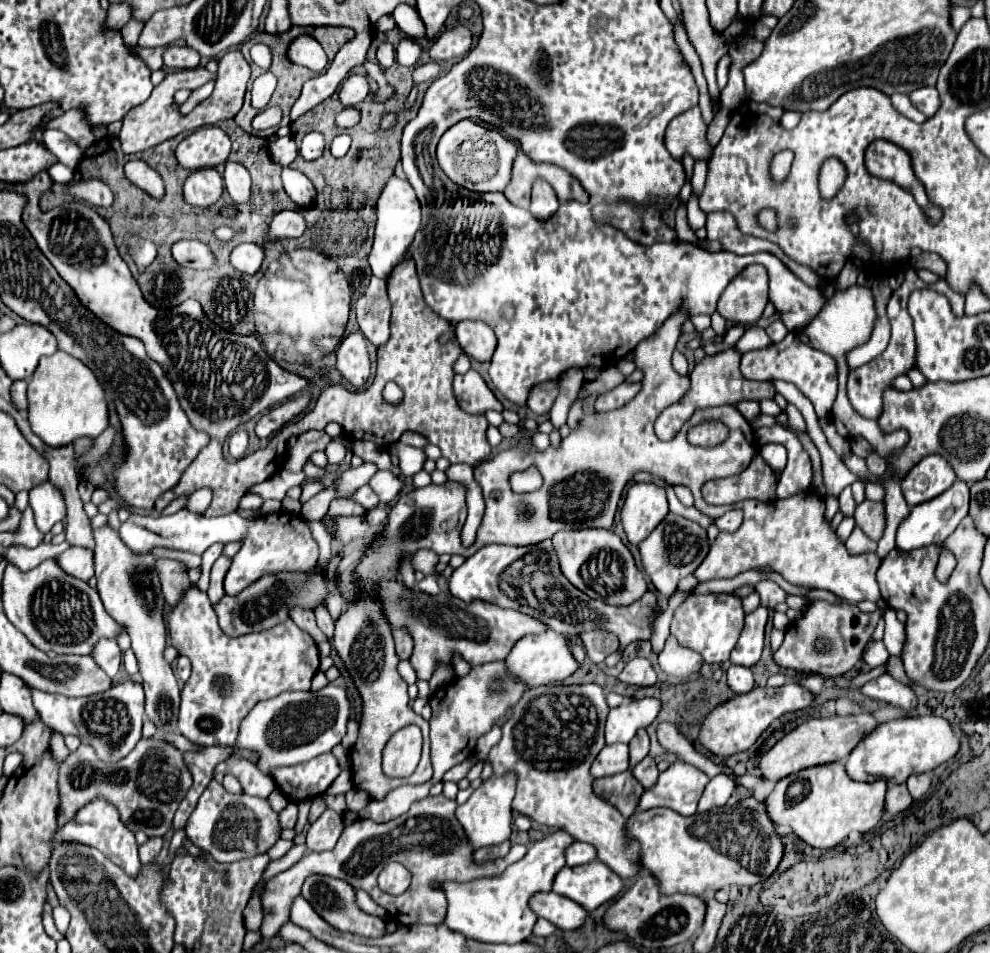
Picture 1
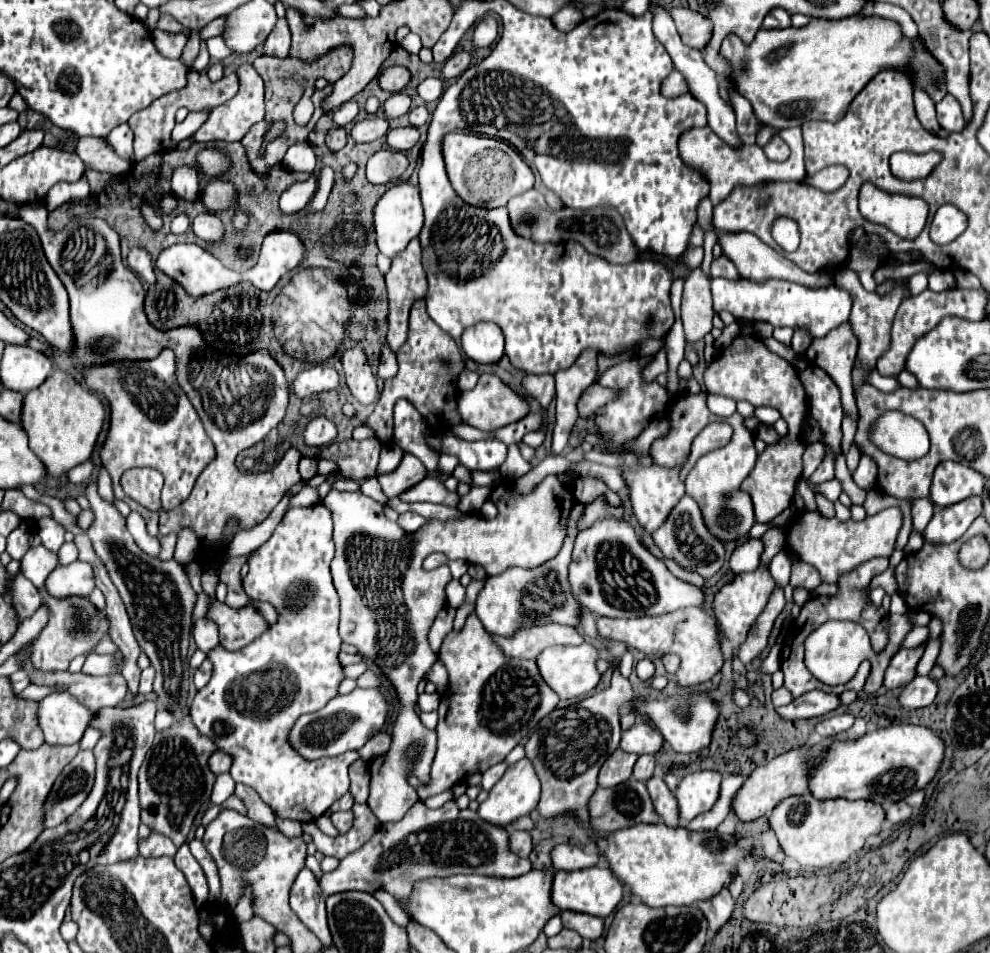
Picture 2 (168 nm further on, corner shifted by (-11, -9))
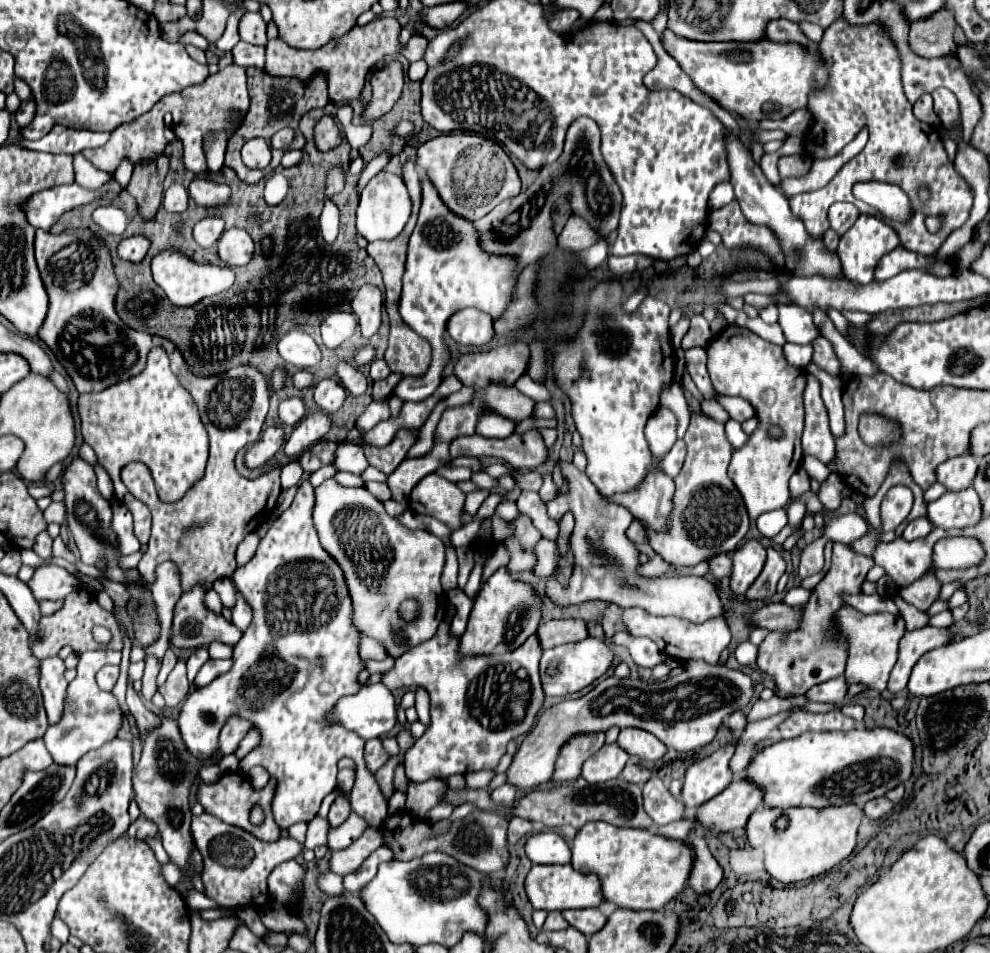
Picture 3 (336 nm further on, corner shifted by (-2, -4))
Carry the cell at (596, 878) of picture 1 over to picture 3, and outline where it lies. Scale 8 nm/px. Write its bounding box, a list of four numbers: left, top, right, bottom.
[526,864,602,910]

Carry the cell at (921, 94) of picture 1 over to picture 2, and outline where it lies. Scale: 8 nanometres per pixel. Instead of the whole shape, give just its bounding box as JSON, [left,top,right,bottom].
[937,95,965,133]

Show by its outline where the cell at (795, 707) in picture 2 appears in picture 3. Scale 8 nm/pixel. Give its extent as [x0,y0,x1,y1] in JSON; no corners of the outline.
[806,678,846,704]

